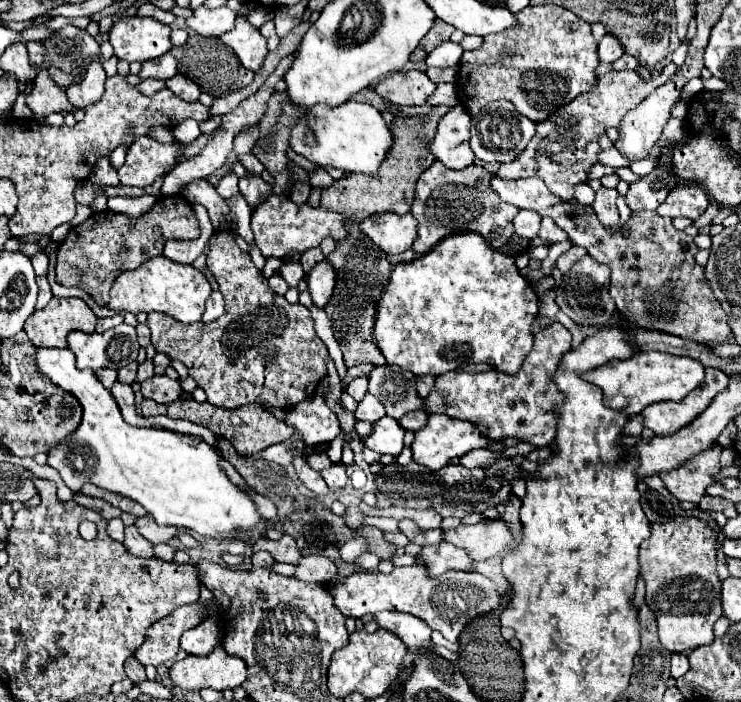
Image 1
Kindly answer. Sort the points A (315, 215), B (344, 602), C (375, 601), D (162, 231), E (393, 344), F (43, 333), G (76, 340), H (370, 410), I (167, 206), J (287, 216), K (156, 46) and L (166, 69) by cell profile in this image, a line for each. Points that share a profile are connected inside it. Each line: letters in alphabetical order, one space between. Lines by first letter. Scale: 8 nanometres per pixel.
A J
B C
D I
E
F
G
H
K
L

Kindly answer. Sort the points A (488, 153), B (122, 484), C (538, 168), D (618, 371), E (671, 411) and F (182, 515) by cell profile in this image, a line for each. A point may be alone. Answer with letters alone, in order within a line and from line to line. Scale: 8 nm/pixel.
A
B F
C
D
E

